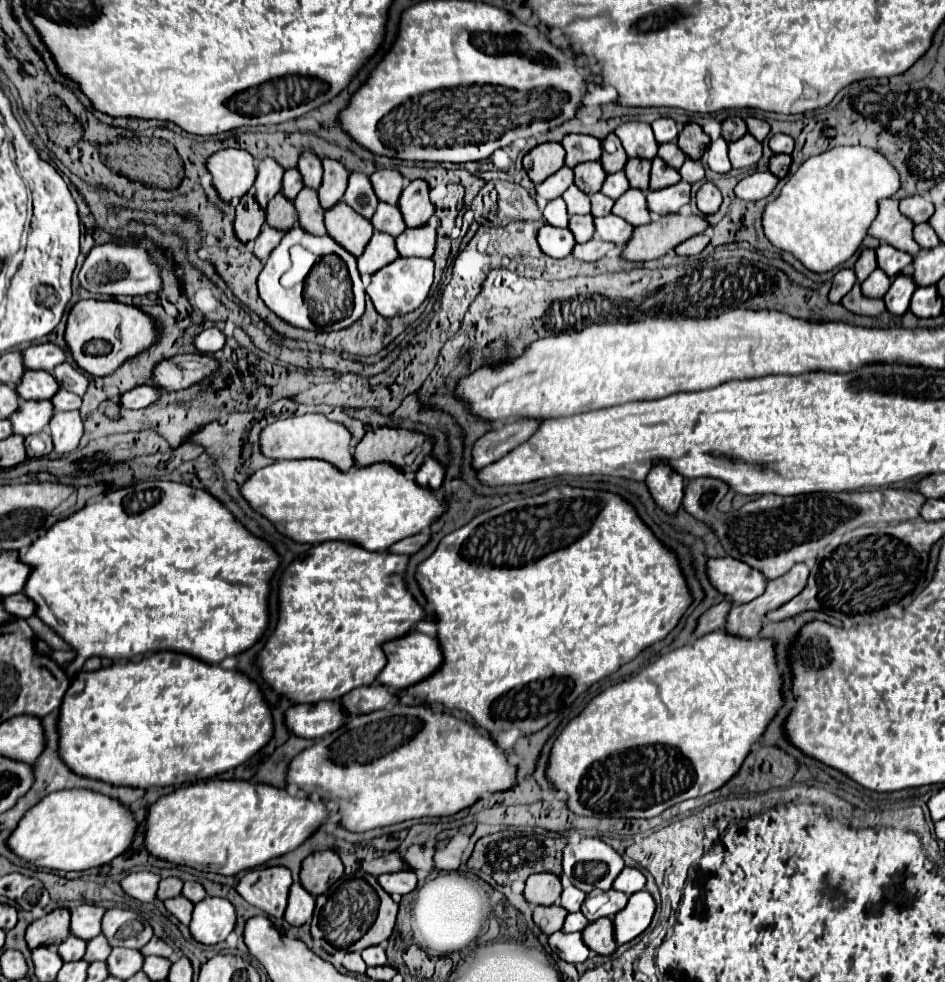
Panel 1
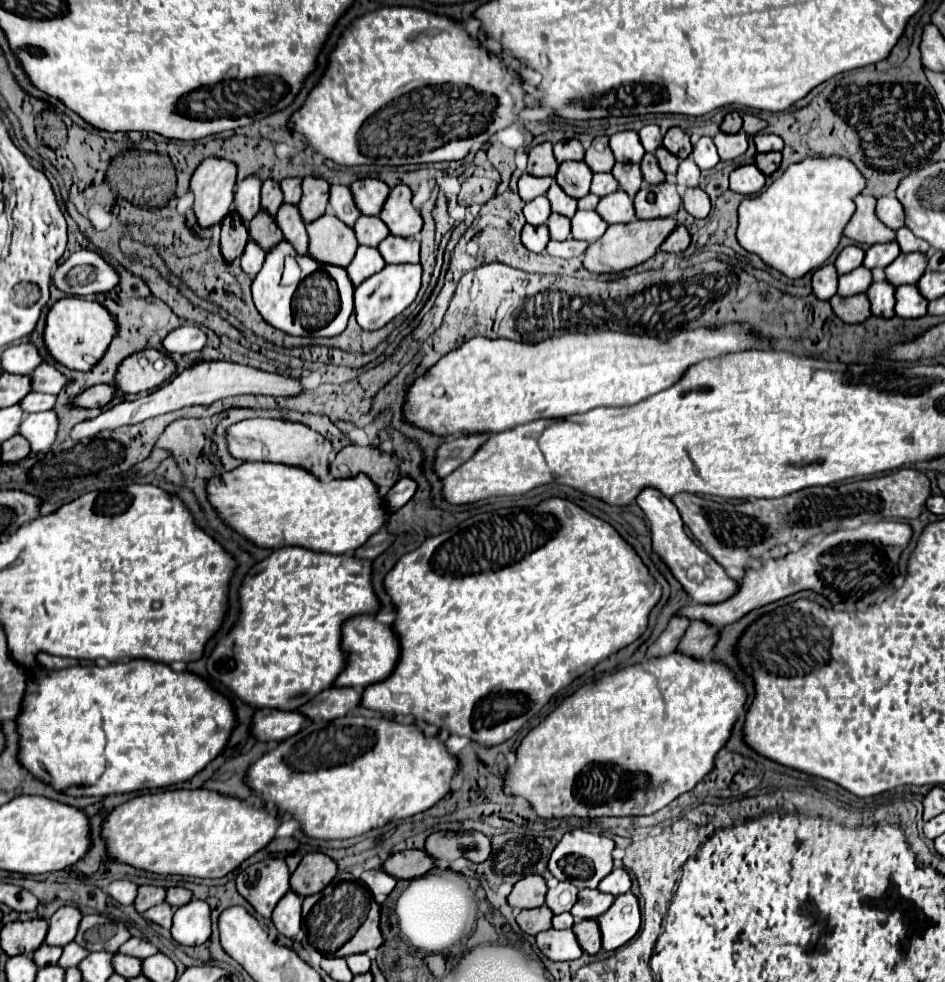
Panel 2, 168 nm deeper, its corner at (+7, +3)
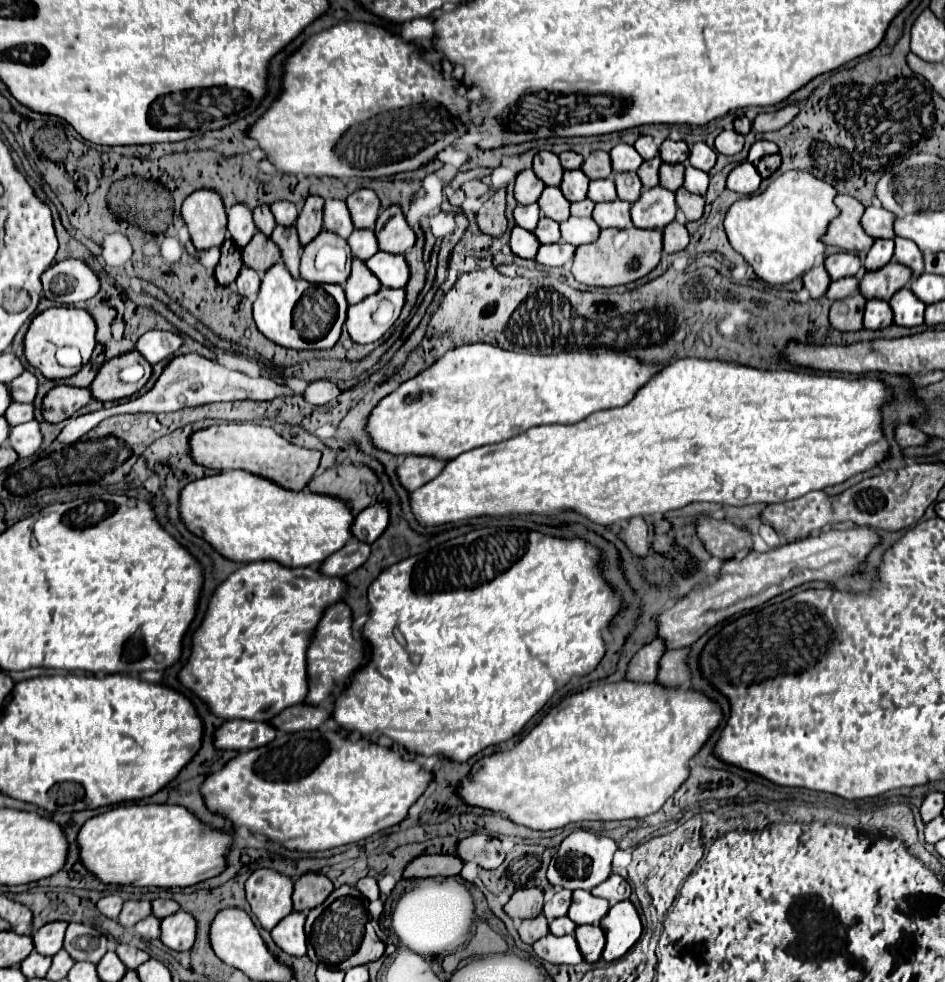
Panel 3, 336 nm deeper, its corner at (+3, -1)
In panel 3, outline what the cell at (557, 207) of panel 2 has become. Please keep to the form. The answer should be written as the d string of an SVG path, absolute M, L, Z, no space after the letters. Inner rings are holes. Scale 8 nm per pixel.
M545 188L541 198L539 198L539 206L543 216L553 218L557 222L565 222L571 214L569 214L569 200L563 198L563 192L559 188Z

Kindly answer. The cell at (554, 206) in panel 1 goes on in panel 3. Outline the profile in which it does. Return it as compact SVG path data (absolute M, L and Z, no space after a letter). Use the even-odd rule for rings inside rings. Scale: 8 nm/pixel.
M519 204L515 208L513 216L515 216L517 226L521 226L525 230L533 230L533 228L537 228L537 220L541 218L541 210L539 210L539 204L529 204L529 206Z

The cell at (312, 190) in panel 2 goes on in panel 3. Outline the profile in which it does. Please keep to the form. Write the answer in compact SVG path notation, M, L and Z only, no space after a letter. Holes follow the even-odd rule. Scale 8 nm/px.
M309 196L305 200L303 210L299 212L297 230L299 230L299 240L303 246L309 244L323 230L323 226L321 226L323 204L325 204L325 200L321 196Z

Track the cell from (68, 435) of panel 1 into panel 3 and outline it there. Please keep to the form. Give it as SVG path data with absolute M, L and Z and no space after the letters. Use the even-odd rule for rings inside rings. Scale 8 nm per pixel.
M29 420L29 422L21 424L21 426L11 428L9 444L17 450L17 454L21 458L27 458L33 452L37 452L41 442L43 442L43 434L41 434L41 428L39 428L37 420Z

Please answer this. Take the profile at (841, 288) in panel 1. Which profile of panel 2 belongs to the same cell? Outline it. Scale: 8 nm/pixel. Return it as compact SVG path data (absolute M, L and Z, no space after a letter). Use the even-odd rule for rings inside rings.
M833 264L821 266L821 268L815 270L813 276L811 276L813 294L815 294L819 300L829 300L831 296L837 294L837 280L839 280L839 274L837 274L837 270L833 268Z

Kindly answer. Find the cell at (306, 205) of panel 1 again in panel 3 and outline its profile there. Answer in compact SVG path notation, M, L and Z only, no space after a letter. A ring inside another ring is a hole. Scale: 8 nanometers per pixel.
M275 226L271 240L279 246L281 260L289 268L291 276L297 278L299 276L299 260L301 260L301 252L303 252L303 246L301 246L299 236L297 236L297 228L295 226L291 226L291 228Z

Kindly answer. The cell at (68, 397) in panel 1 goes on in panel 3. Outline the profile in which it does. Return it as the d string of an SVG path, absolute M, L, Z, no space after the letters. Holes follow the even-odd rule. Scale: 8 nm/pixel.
M13 402L7 412L5 412L5 418L11 426L17 426L17 424L23 424L23 422L29 422L35 418L35 406L33 404L25 404L25 402Z

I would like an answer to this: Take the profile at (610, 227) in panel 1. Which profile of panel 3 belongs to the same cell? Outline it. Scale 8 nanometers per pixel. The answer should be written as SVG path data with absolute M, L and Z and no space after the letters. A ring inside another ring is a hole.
M569 218L565 222L561 222L561 236L565 242L573 244L573 246L581 246L581 244L589 244L593 240L597 240L601 228L597 226L597 222L593 218Z

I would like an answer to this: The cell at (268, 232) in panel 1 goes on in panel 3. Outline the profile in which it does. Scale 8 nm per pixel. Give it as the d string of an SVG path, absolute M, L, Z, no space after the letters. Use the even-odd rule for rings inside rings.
M241 268L237 280L235 280L235 286L237 286L237 292L241 296L247 296L249 300L255 300L257 298L257 292L259 292L259 284L261 284L261 274L259 272L253 272L253 268Z

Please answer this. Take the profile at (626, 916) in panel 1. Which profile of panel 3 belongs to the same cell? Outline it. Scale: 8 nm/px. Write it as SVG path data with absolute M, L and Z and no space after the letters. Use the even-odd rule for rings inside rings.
M629 900L611 906L607 916L601 920L601 928L607 940L603 950L603 958L607 962L621 958L639 940L643 930L639 914Z

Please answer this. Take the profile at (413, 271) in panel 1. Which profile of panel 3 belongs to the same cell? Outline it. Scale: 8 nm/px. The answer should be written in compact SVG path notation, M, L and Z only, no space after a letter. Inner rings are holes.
M381 288L361 304L349 306L345 328L351 340L357 344L377 342L401 316L405 300L405 288Z

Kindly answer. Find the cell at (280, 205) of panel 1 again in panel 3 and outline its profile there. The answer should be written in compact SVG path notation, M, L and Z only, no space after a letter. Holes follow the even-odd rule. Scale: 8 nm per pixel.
M257 232L243 248L243 264L257 272L265 272L279 260L281 252L277 252L277 244L273 244L273 240L263 232Z

